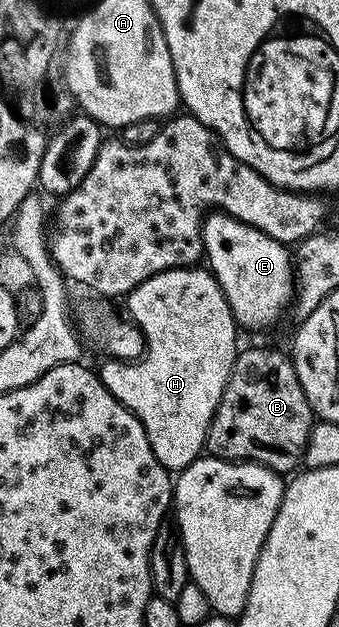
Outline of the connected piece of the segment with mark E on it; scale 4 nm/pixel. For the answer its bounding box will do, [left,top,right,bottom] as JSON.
[202,214,294,331]

